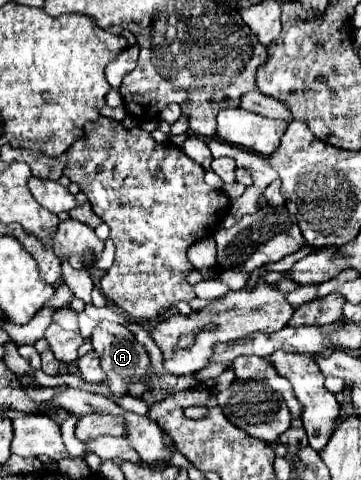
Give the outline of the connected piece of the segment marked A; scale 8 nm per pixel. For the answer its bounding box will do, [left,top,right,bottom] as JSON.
[90,323,150,395]

